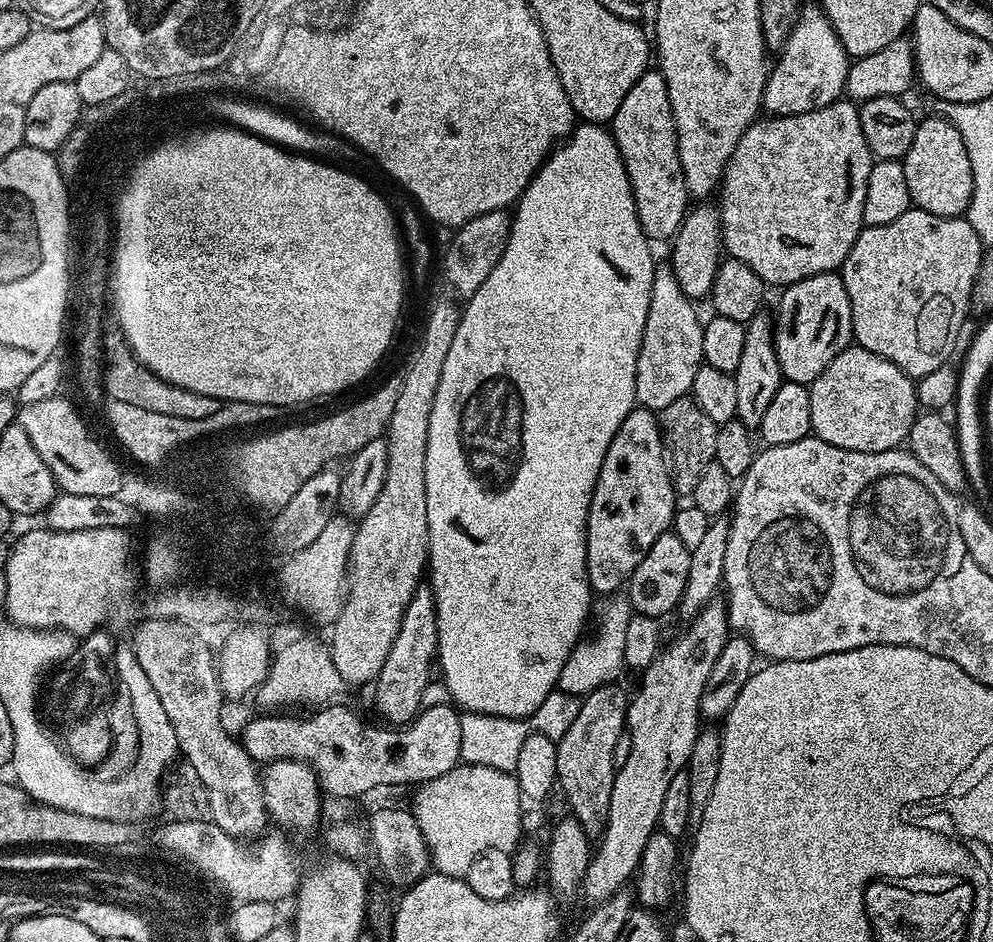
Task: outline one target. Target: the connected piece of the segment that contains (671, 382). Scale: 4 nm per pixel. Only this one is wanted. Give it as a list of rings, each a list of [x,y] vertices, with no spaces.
[[[659,265],[651,286],[650,308],[647,310],[646,327],[635,370],[635,396],[639,407],[659,412],[691,391],[694,376],[703,363],[704,324],[698,320],[694,308],[695,305],[678,286],[671,267]]]

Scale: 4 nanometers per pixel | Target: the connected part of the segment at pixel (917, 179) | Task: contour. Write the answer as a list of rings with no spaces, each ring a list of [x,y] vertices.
[[[943,115],[928,116],[917,123],[914,142],[910,142],[910,150],[902,157],[902,163],[906,170],[906,187],[910,189],[910,198],[915,207],[939,216],[964,216],[967,213],[974,190],[970,154],[966,154],[966,142],[962,142],[962,134],[958,134],[958,130],[954,130],[954,126]]]

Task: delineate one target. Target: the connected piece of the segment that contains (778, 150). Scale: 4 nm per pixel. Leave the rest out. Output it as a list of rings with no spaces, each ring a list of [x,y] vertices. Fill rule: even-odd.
[[[841,98],[822,110],[810,110],[806,114],[768,116],[767,118],[757,119],[756,123],[751,124],[746,132],[742,134],[734,154],[728,159],[728,165],[724,168],[724,178],[718,185],[718,196],[720,192],[720,204],[718,203],[720,239],[723,251],[731,259],[750,266],[750,270],[754,270],[754,274],[758,274],[758,278],[762,278],[765,285],[768,286],[772,286],[772,284],[787,286],[794,282],[802,282],[802,278],[810,278],[814,274],[836,272],[850,254],[850,246],[854,246],[860,229],[865,227],[866,182],[870,178],[873,163],[874,157],[868,148],[866,134],[862,134],[860,109],[851,99]]]

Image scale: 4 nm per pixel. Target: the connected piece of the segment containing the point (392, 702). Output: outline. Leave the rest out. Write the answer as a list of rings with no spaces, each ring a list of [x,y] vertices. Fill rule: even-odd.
[[[421,586],[410,598],[406,614],[402,614],[398,638],[394,638],[394,646],[390,646],[390,654],[386,654],[386,662],[374,681],[376,708],[388,719],[385,721],[402,726],[421,711],[423,692],[433,679],[436,659],[436,603],[431,587]]]

